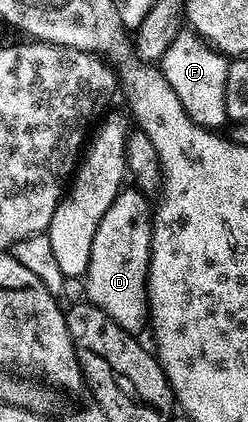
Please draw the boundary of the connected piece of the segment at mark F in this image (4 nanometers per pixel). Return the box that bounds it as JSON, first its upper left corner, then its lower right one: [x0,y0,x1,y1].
[160,35,230,130]

